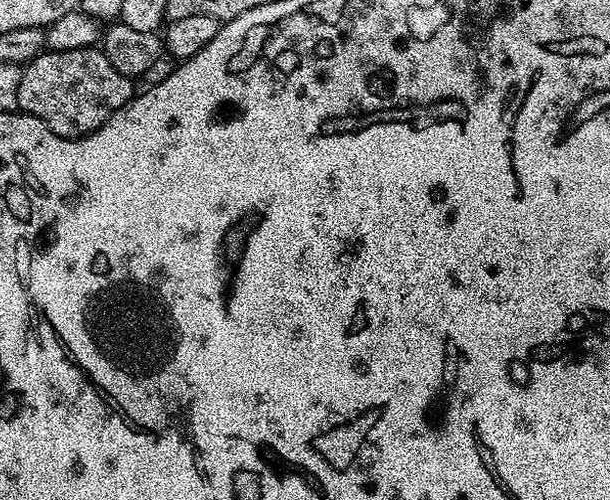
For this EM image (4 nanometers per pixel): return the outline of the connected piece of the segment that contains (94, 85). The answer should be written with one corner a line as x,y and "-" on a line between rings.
95,46
47,50
22,67
17,88
18,109
41,120
57,136
84,138
100,130
137,93
136,83
121,76

